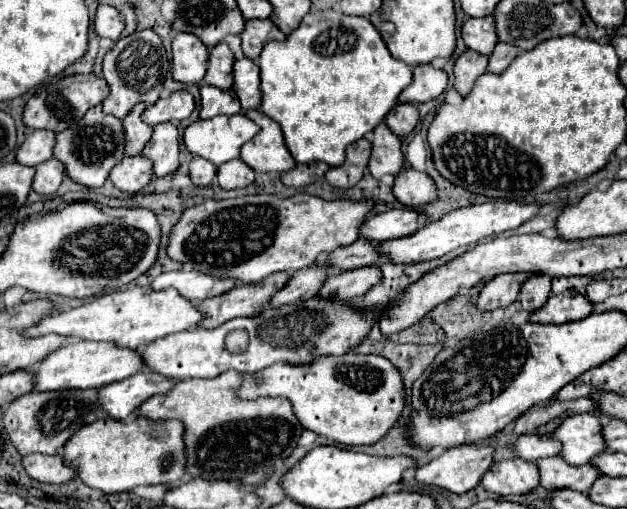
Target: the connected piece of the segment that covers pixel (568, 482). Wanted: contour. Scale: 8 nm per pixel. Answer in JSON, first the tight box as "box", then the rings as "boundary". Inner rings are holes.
{"box":[537,456,601,492],"boundary":[[[551,456],[551,458],[539,458],[537,462],[539,468],[539,484],[545,490],[555,490],[555,488],[571,488],[577,492],[587,492],[595,478],[601,474],[597,468],[583,464],[583,466],[569,466],[563,464],[561,456]]]}

